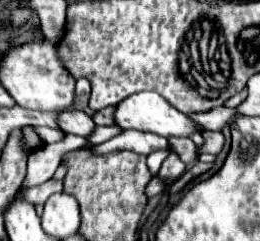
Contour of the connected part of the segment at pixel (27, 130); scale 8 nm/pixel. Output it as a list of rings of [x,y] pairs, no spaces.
[[[23,127],[23,149],[27,149],[27,155],[37,153],[45,143],[41,141],[41,137],[37,135],[35,127]]]

